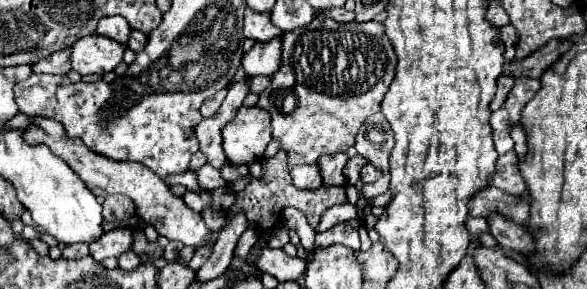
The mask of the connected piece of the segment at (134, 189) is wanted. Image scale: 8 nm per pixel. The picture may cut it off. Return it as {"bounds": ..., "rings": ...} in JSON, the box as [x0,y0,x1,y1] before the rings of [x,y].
{"bounds":[23,118,209,246],"rings":[[[33,118],[31,126],[25,130],[23,136],[31,144],[47,144],[55,156],[67,162],[67,166],[85,182],[85,186],[91,190],[95,198],[107,198],[111,194],[127,194],[137,202],[137,214],[141,216],[143,222],[153,224],[161,236],[167,236],[169,240],[181,240],[187,246],[201,246],[203,240],[209,236],[209,228],[205,226],[201,214],[195,214],[183,198],[175,196],[169,186],[147,166],[139,162],[115,162],[111,158],[103,158],[95,150],[89,150],[83,140],[79,138],[69,138],[65,134],[65,128],[49,118]]]}

